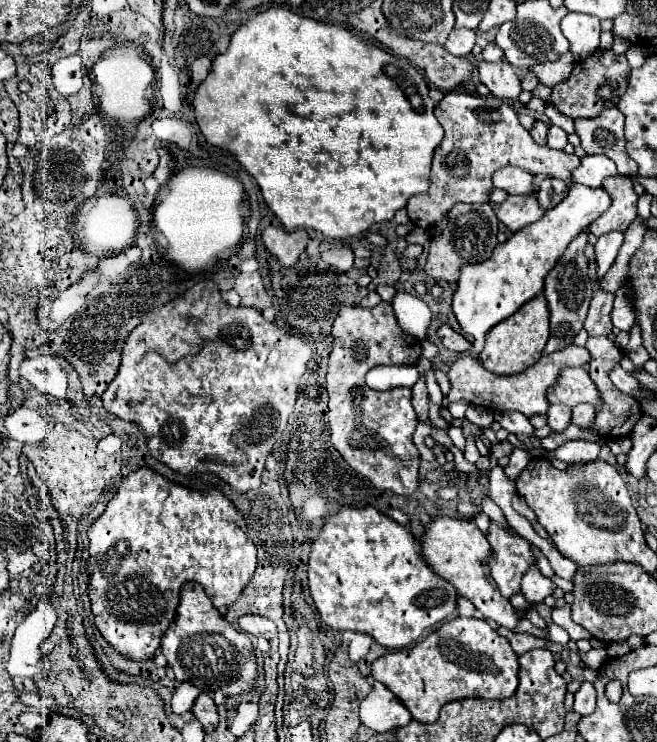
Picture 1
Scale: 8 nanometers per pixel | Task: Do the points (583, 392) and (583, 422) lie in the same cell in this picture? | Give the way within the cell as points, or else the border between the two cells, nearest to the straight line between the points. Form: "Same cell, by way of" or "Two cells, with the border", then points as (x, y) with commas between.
Two cells, with the border (572, 409), (574, 409), (577, 405), (586, 403), (592, 405), (597, 411)

